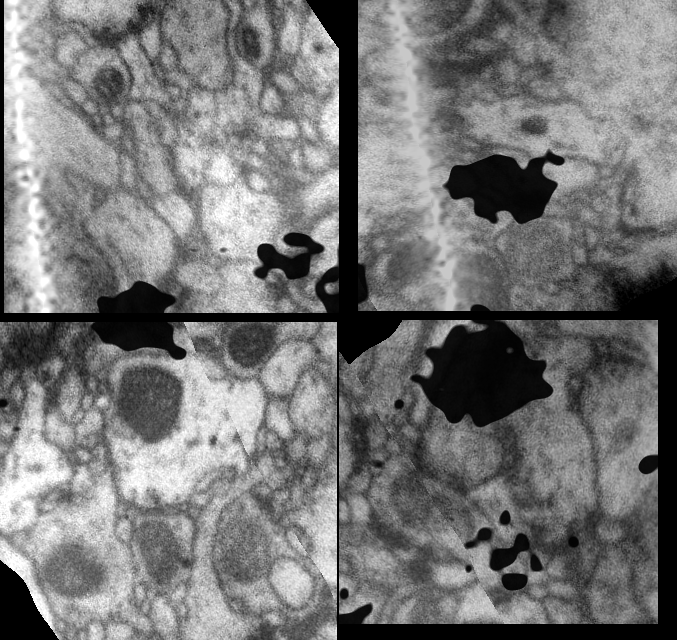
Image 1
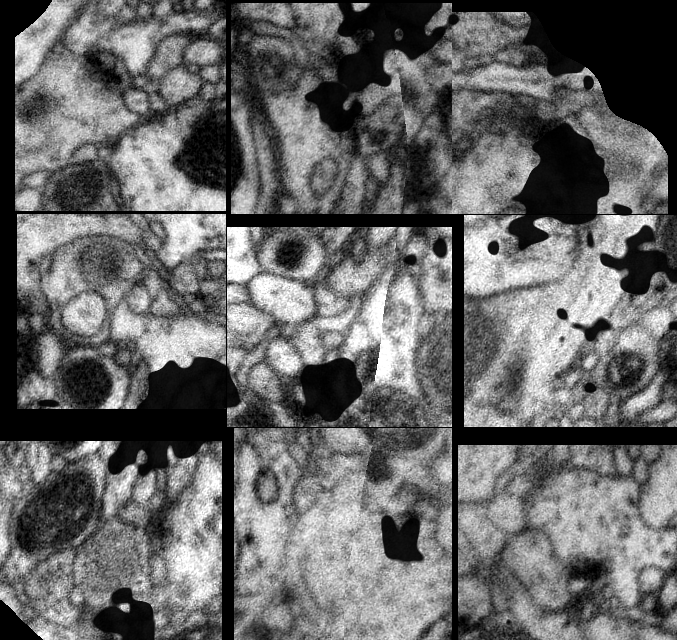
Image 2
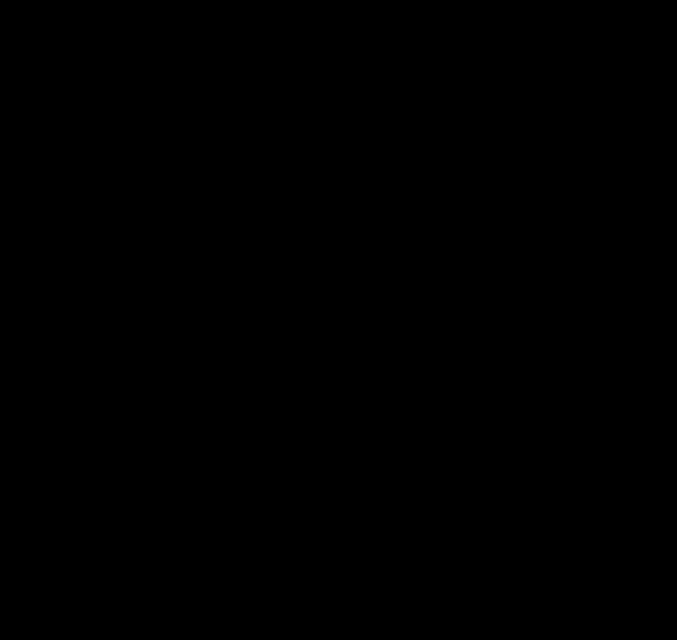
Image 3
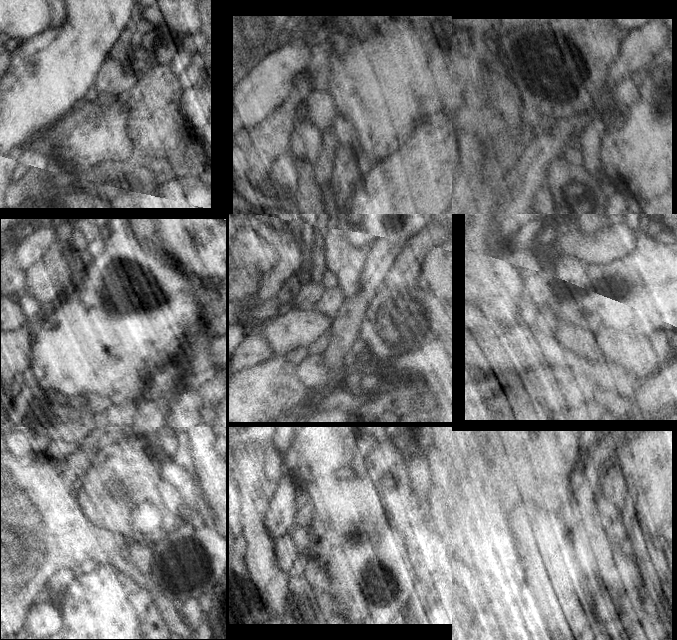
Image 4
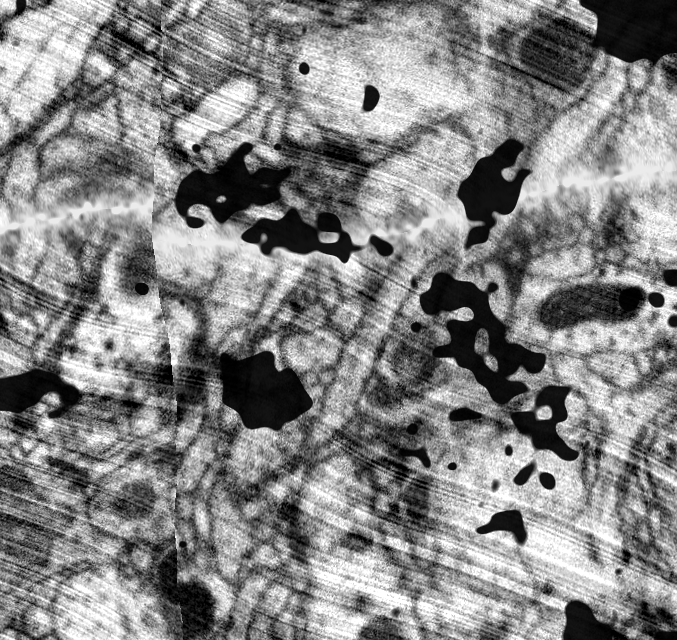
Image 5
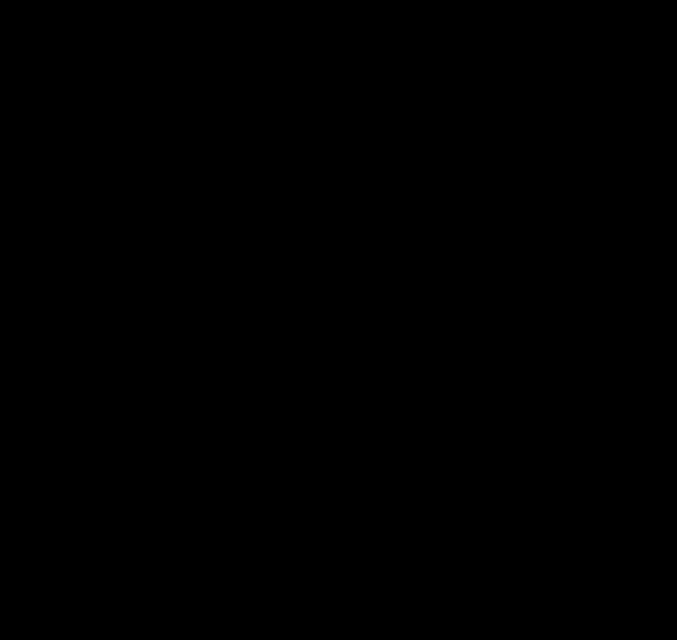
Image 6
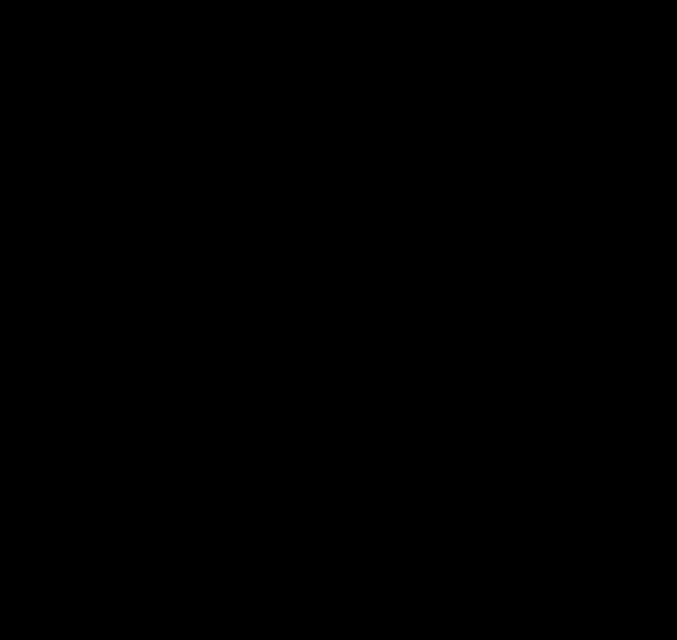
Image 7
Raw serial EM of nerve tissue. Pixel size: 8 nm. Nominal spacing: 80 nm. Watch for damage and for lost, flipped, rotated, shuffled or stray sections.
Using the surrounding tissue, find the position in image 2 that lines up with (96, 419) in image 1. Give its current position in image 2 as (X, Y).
(192, 88)

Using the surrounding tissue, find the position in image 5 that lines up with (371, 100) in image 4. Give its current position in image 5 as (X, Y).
(357, 111)

